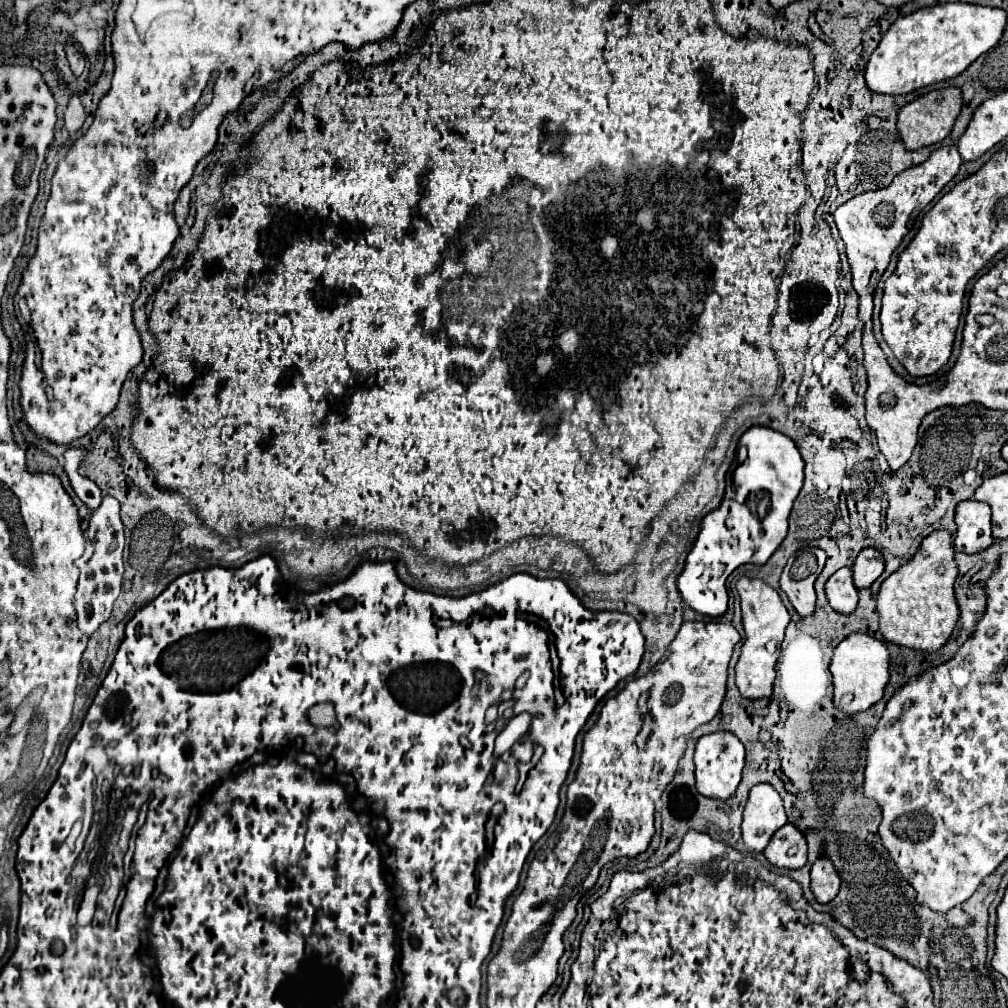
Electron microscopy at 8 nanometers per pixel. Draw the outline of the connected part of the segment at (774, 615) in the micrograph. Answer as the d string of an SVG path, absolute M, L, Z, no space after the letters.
M739 578L737 590L741 596L741 612L743 612L743 628L745 628L745 642L741 646L741 656L735 666L735 684L743 698L759 700L767 698L773 692L775 680L775 662L779 656L779 648L783 642L785 628L791 620L787 608L783 606L779 594L757 578Z

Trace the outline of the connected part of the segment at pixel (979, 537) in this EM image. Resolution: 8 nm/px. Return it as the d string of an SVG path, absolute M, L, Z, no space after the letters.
M965 500L957 506L955 512L957 536L955 536L955 550L973 554L985 550L991 542L991 510L983 502Z

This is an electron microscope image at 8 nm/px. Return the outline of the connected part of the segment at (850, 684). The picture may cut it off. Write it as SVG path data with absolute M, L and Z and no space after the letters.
M849 634L835 648L831 658L831 674L835 686L835 708L845 714L865 712L883 698L883 688L889 680L889 652L881 640L875 640L869 634Z

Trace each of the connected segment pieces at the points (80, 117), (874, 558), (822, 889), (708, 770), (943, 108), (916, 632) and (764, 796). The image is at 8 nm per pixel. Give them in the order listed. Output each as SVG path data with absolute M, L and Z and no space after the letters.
M73 96L73 100L69 102L67 110L65 110L65 128L69 130L69 134L75 134L81 130L85 122L85 112L83 112L83 106L79 102L77 96Z
M865 548L859 552L859 556L855 558L851 570L853 570L853 582L855 586L861 588L869 588L883 572L885 564L883 564L883 556L879 550L875 548Z
M817 858L811 866L811 890L817 898L817 902L827 904L831 902L839 892L839 876L833 868L833 864L827 858Z
M713 732L705 734L697 740L695 748L695 778L697 778L697 790L701 794L707 794L707 798L713 800L727 800L735 794L741 770L745 764L745 746L741 740L731 732Z
M941 88L941 90L933 90L909 104L905 104L899 112L899 120L897 120L897 130L903 138L903 144L907 150L917 150L923 146L931 146L931 144L939 144L943 142L951 128L955 118L959 116L959 110L963 106L961 100L961 90L959 88Z
M947 538L947 548L941 550L939 558L935 558L935 552L937 548L933 550L931 544L923 542L917 554L881 584L877 610L879 630L885 640L917 650L939 650L949 640L959 618L959 608L953 592L957 564L953 560L951 538Z
M769 784L751 788L743 810L743 842L749 852L763 852L773 834L787 824L783 800Z

